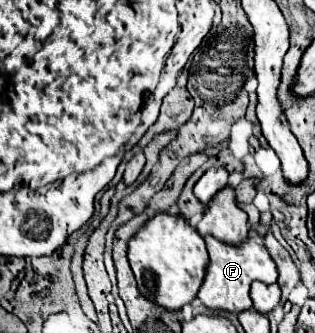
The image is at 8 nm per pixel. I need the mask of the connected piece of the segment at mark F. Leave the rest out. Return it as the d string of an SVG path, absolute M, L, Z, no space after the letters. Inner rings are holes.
M205 237L207 251L209 251L209 269L203 281L203 287L199 291L201 303L211 309L211 311L229 311L229 313L241 313L251 309L251 297L249 297L249 287L253 281L263 281L263 283L275 283L277 281L277 269L267 253L267 249L255 241L245 241L239 247L225 245L217 241L215 237Z

